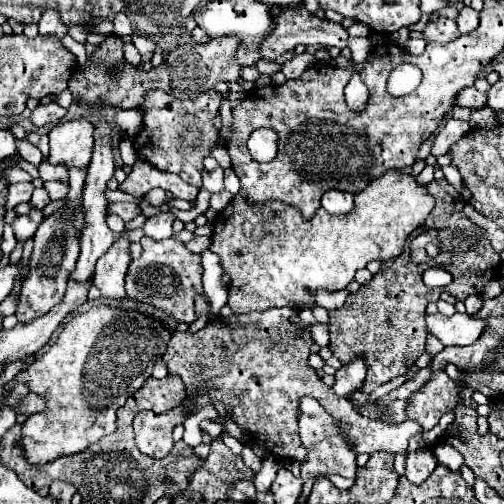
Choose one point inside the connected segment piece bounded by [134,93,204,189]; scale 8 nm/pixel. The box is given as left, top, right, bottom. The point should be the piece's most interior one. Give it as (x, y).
(158, 143)

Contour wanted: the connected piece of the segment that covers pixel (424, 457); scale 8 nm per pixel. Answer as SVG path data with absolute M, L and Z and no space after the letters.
M422 447L418 451L408 453L406 457L406 477L414 483L422 483L438 465L436 455L430 451L430 447Z

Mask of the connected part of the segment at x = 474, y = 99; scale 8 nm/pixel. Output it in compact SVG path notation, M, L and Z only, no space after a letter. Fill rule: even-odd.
M470 87L470 89L464 89L458 95L456 105L468 107L468 109L482 109L482 107L486 107L486 95L480 93L480 91L476 91L476 87Z

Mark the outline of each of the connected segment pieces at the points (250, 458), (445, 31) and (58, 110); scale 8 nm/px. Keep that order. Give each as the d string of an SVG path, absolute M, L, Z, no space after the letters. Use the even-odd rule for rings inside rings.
M244 445L244 449L242 449L242 461L254 471L254 473L258 473L260 471L260 457L254 453L254 449L252 447L248 447L248 445Z
M440 17L436 21L428 21L428 25L424 27L422 31L424 39L426 41L438 41L438 43L448 43L448 41L454 41L460 37L460 31L456 27L456 21L454 19L446 19L446 17Z
M50 101L50 103L40 103L40 105L32 111L30 121L32 121L36 127L42 127L42 125L46 125L46 123L56 125L64 115L66 115L66 109L60 107L56 101Z

